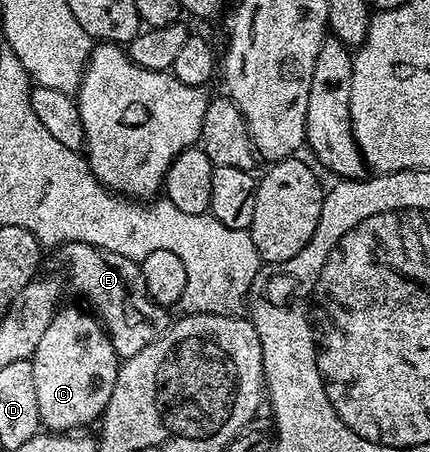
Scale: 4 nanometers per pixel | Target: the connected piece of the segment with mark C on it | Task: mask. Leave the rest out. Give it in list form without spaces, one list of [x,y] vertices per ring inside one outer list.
[[[61,306],[43,334],[38,349],[34,349],[31,361],[41,424],[52,433],[72,433],[87,428],[84,427],[87,423],[95,424],[103,416],[110,393],[114,393],[122,359],[116,355],[111,336],[95,314],[87,315],[76,307]]]

